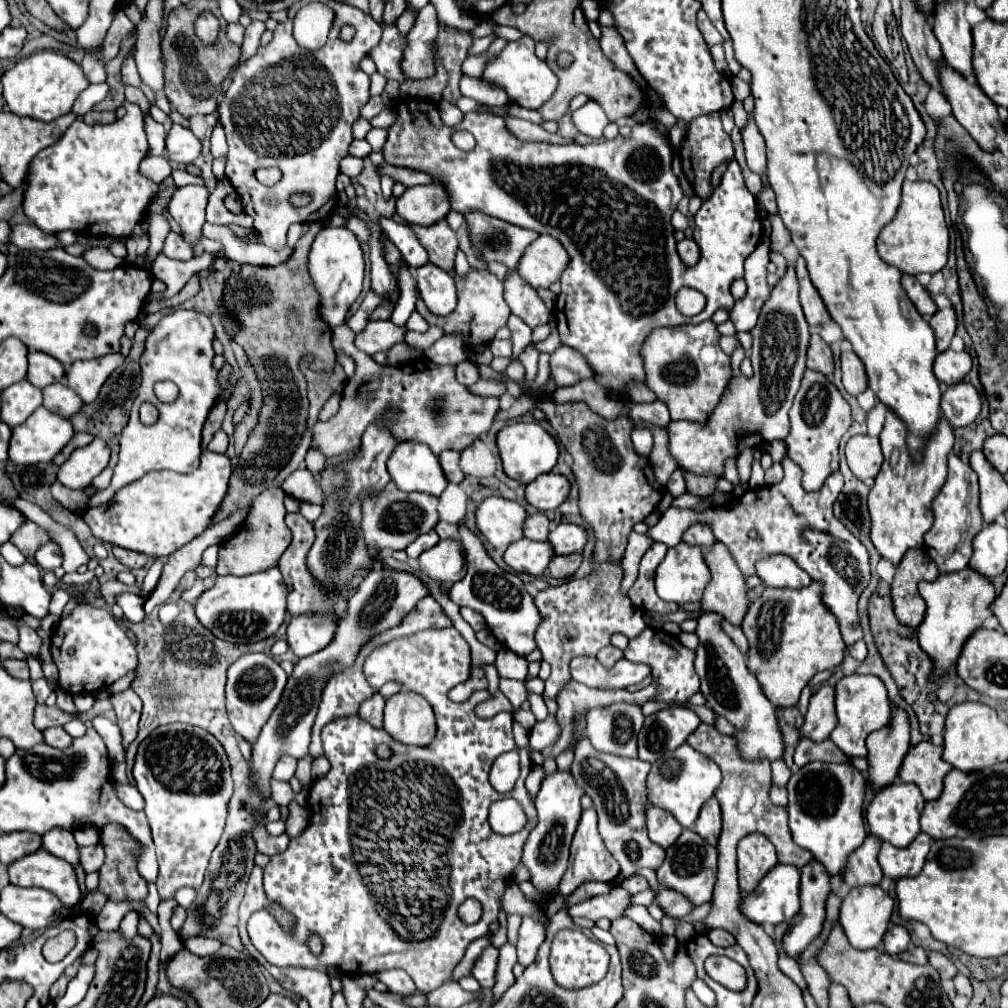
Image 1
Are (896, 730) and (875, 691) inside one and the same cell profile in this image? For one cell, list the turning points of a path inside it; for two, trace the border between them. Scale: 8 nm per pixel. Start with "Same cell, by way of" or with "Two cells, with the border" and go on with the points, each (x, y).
Two cells, with the border (866, 757), (868, 755), (868, 749), (866, 746), (867, 737), (871, 733), (877, 732), (878, 730), (883, 730), (890, 723), (893, 705)

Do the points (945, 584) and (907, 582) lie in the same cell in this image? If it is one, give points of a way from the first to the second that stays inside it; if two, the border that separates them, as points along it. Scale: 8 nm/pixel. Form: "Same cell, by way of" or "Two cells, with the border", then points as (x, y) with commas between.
Two cells, with the border (917, 628), (925, 618), (927, 610), (925, 599), (919, 593), (918, 584), (922, 580), (934, 581), (940, 574)

